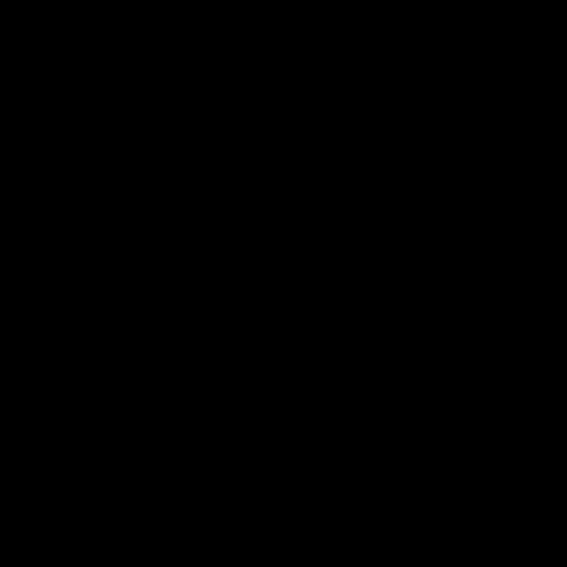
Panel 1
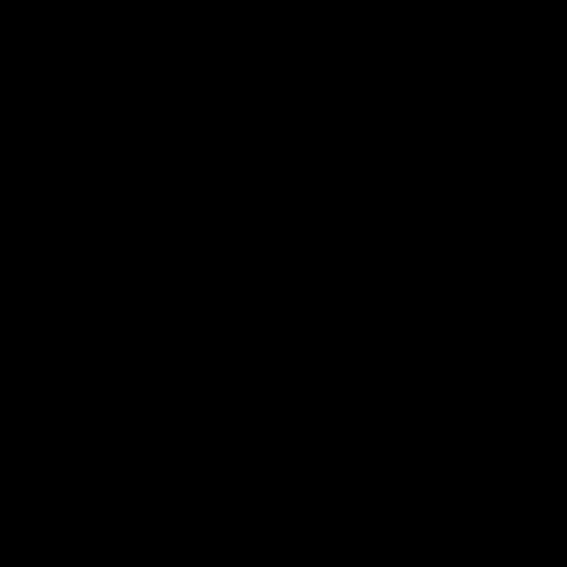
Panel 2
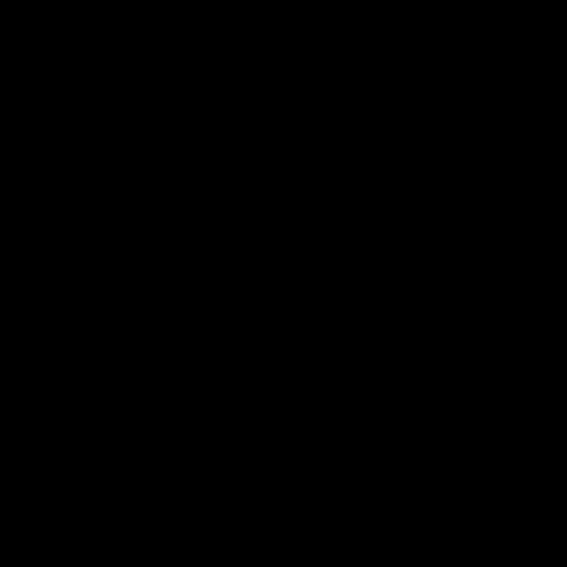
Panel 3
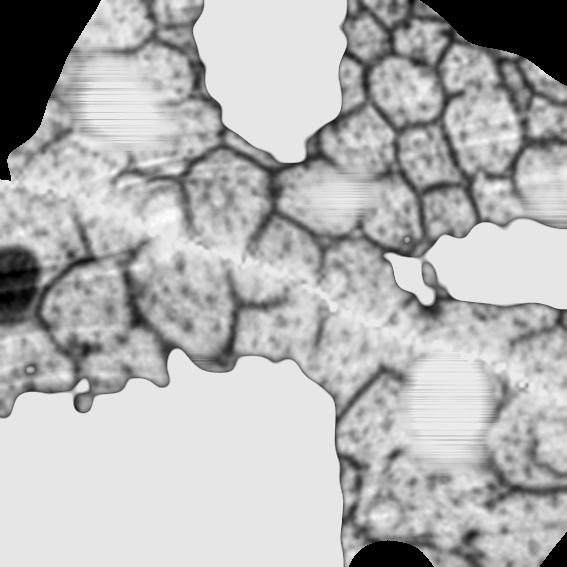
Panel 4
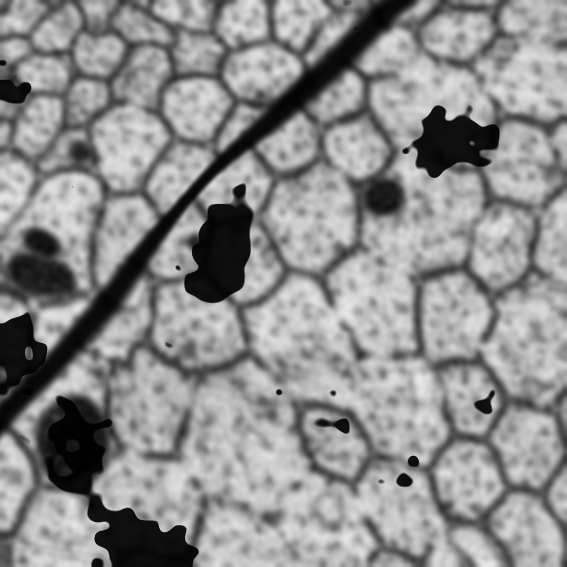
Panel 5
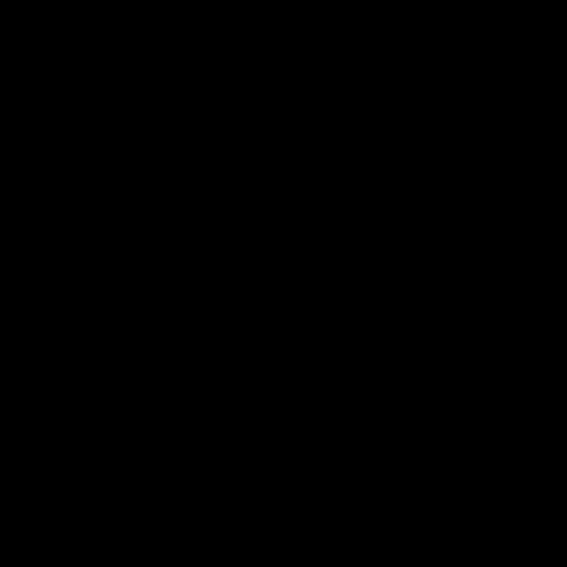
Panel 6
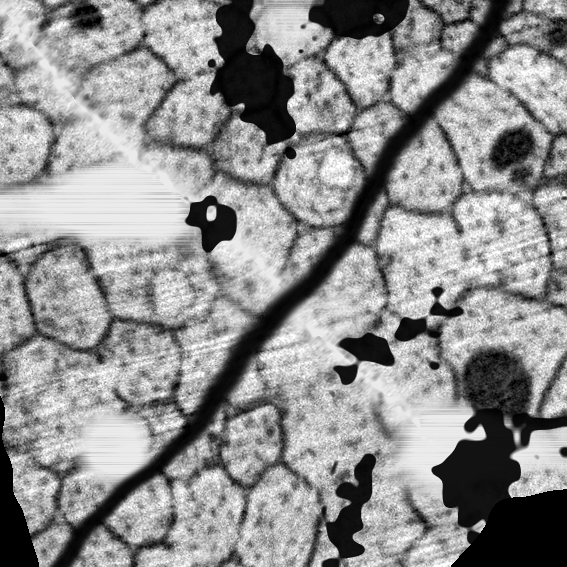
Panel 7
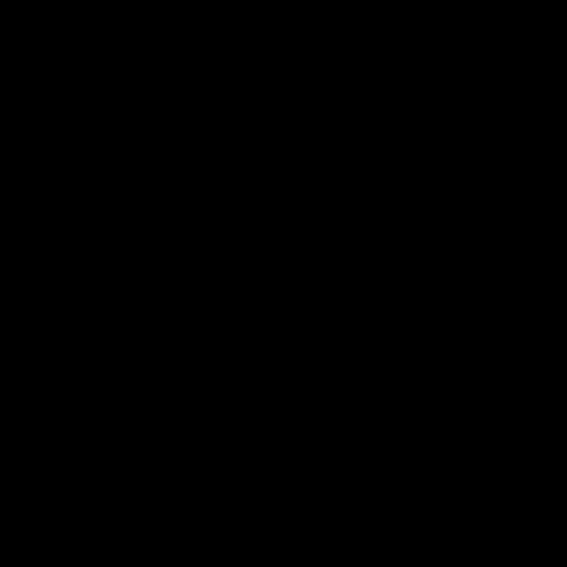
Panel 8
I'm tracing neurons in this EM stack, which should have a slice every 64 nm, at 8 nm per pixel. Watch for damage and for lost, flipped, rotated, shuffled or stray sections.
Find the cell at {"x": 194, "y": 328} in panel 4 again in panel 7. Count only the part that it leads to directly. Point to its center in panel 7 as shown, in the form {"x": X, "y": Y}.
{"x": 345, "y": 293}

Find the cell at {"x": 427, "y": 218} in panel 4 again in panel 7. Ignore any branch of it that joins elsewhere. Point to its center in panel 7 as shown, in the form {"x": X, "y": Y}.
{"x": 198, "y": 109}

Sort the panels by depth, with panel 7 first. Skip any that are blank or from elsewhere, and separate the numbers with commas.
7, 5, 4

